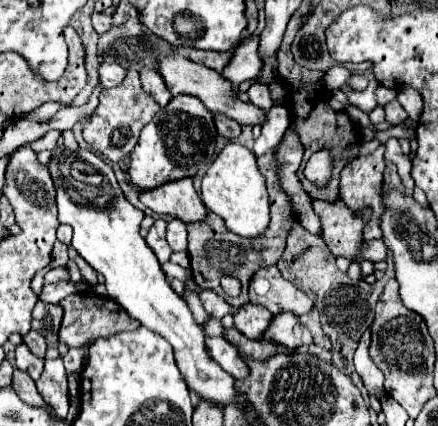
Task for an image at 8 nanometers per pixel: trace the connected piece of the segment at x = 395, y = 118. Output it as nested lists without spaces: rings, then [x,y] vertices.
[[[394,100],[394,102],[386,104],[386,106],[384,106],[384,110],[386,110],[386,120],[388,120],[388,122],[392,122],[392,124],[402,124],[402,122],[408,118],[408,114],[404,112],[404,108],[400,106],[400,102],[398,102],[398,100]]]

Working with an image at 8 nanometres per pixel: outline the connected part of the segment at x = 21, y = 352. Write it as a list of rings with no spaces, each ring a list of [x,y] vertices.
[[[20,344],[16,348],[16,368],[22,372],[28,372],[32,380],[38,380],[38,376],[42,372],[42,364],[44,364],[44,360],[34,356],[26,344]]]

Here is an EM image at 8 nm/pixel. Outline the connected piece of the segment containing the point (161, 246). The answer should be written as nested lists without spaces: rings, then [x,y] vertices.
[[[156,220],[156,222],[152,224],[148,236],[146,236],[146,242],[148,242],[148,246],[154,250],[156,258],[160,260],[160,264],[168,262],[170,254],[172,254],[170,246],[168,246],[168,242],[166,242],[166,226],[168,226],[166,220]]]

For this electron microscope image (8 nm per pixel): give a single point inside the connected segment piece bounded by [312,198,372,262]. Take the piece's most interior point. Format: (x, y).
(342, 228)

